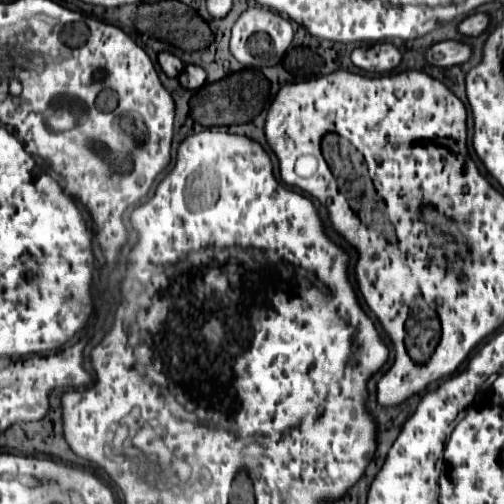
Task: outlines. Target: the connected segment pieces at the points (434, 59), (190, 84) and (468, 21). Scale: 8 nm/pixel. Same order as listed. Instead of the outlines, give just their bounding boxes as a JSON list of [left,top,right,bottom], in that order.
[[425,41,471,67],[179,65,207,89],[457,13,489,37]]

